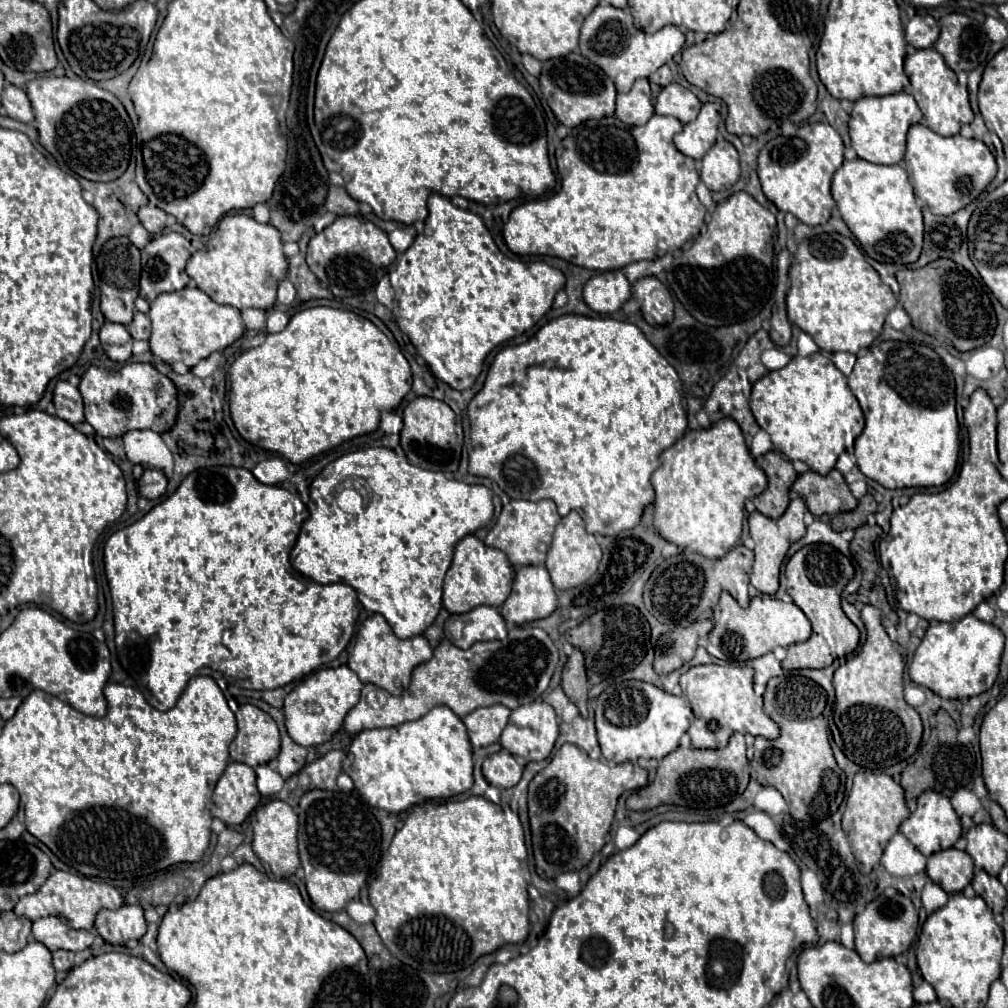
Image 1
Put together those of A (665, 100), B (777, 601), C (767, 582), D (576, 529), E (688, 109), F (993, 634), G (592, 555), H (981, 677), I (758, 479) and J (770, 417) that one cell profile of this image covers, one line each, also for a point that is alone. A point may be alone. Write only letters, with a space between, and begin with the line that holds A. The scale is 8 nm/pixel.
A E
B
C
D G
F H
I
J

